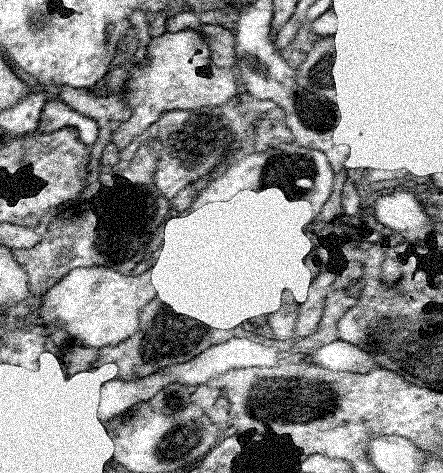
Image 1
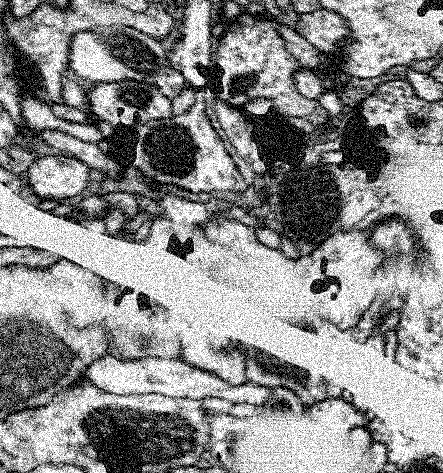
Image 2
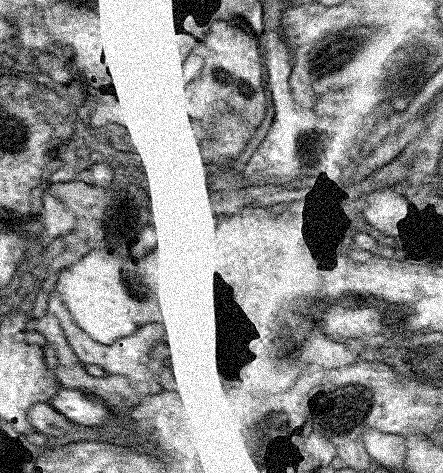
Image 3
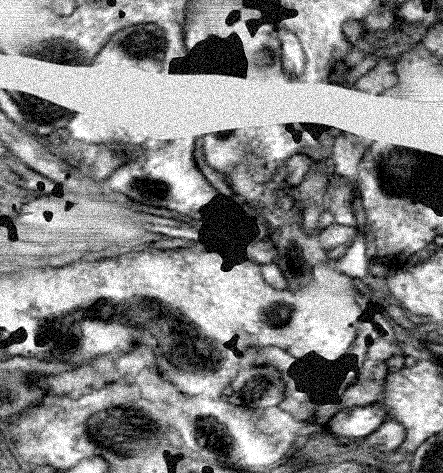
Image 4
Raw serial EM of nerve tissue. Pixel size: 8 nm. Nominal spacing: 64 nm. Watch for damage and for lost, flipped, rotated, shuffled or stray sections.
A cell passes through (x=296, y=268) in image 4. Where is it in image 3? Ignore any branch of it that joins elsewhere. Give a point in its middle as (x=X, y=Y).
(x=111, y=219)

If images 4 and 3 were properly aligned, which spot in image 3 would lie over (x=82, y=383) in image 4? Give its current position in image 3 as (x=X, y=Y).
(x=375, y=359)

